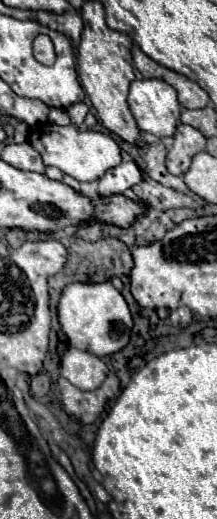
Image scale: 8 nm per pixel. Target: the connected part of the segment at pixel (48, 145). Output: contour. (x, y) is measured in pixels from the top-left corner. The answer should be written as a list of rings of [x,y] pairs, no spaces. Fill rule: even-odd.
[[[46,124],[34,128],[28,136],[28,142],[40,152],[46,166],[56,166],[64,174],[70,174],[80,182],[98,180],[104,176],[106,170],[120,164],[120,146],[108,134],[96,130],[80,130],[76,126]]]

